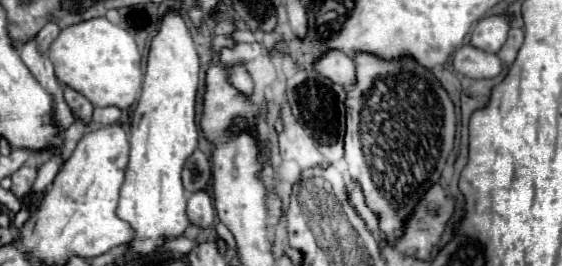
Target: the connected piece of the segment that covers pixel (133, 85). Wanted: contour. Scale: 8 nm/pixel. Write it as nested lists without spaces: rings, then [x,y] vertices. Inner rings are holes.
[[[105,17],[61,29],[59,37],[49,47],[49,59],[55,67],[57,79],[85,95],[93,107],[115,105],[119,109],[129,109],[139,97],[143,75],[137,43],[125,29],[113,25]]]

